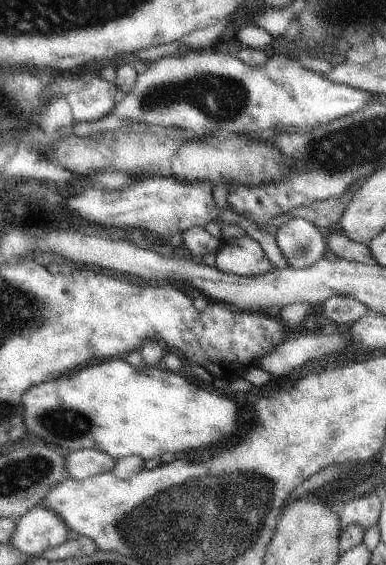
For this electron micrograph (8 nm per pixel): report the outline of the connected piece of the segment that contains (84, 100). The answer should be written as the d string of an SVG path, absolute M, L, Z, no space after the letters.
M97 75L90 79L86 87L72 91L64 98L70 105L74 120L79 124L98 121L106 117L116 107L120 96L115 83L104 81Z

